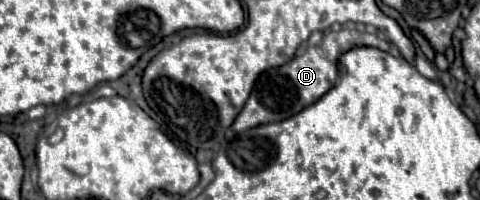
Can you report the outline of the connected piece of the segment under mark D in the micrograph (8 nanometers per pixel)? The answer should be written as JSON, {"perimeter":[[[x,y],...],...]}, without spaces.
{"perimeter":[[[357,30],[327,32],[323,36],[321,46],[309,46],[305,54],[295,56],[291,62],[263,72],[231,128],[235,132],[245,132],[247,128],[255,128],[259,124],[285,120],[287,116],[295,116],[295,112],[301,112],[303,108],[311,106],[315,100],[319,100],[319,96],[327,94],[335,86],[339,78],[339,70],[337,70],[339,56],[357,46],[375,46],[381,48],[383,52],[389,52],[389,42],[379,40],[375,34],[369,32],[357,32]]]}

